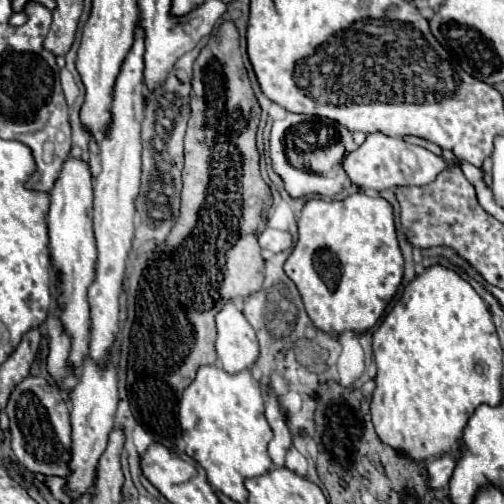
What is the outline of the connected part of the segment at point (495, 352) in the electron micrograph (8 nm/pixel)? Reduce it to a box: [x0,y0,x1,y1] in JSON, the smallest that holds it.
[371,264,503,460]

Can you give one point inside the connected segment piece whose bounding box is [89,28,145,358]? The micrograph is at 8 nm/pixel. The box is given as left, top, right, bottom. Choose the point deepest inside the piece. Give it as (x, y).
(116, 187)

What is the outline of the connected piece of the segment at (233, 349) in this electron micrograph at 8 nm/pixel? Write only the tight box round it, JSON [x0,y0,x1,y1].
[215,300,259,372]

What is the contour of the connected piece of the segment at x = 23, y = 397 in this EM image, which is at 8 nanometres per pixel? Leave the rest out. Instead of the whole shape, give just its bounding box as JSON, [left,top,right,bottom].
[5,376,71,478]

